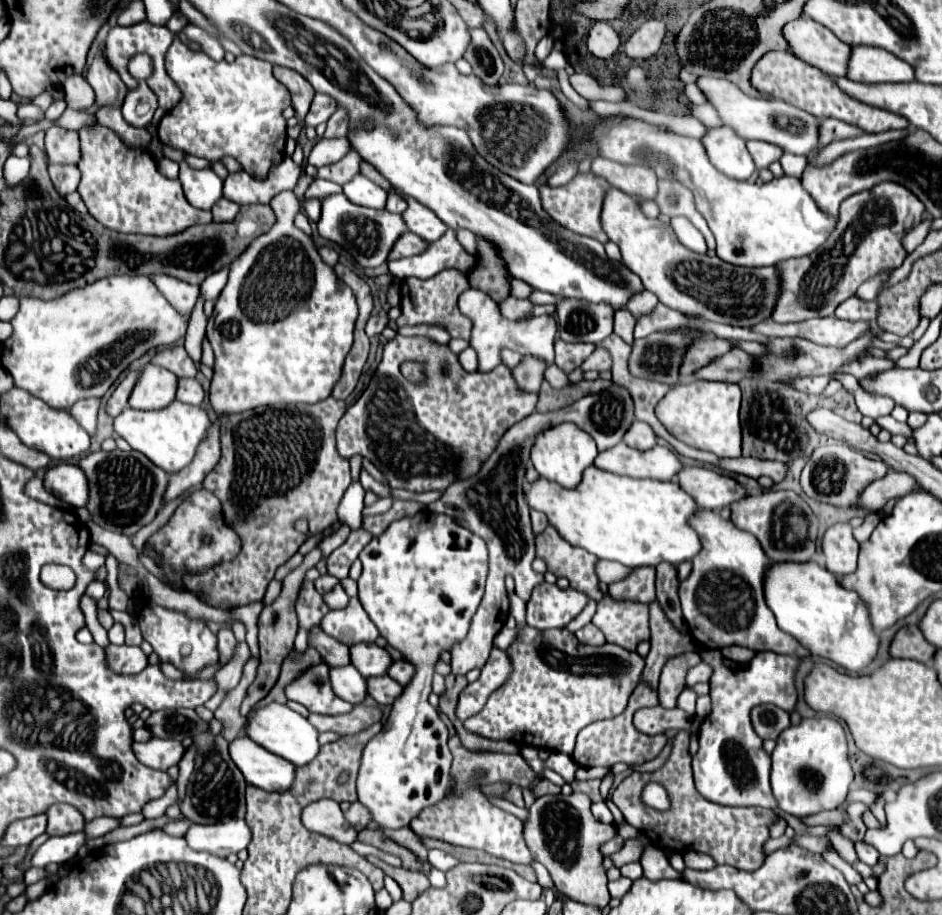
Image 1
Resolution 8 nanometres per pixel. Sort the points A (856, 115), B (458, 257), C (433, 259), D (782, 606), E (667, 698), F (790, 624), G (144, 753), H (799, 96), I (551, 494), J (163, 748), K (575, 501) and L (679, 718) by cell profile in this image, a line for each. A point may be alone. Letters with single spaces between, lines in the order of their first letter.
A H
B C
D F
E
G J
I K
L

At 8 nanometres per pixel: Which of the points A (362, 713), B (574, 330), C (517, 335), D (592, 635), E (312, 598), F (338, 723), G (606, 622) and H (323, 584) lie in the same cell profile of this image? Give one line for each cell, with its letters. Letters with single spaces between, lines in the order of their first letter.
A F
B
C
D
E
G
H

